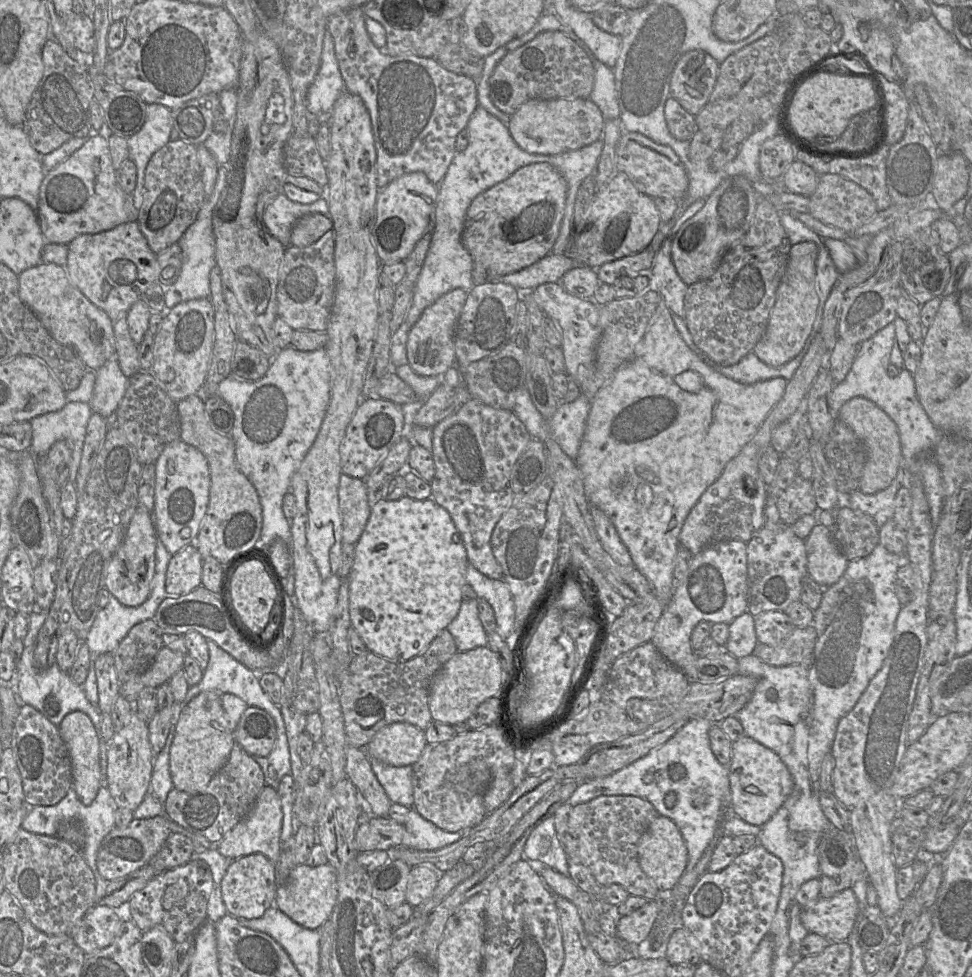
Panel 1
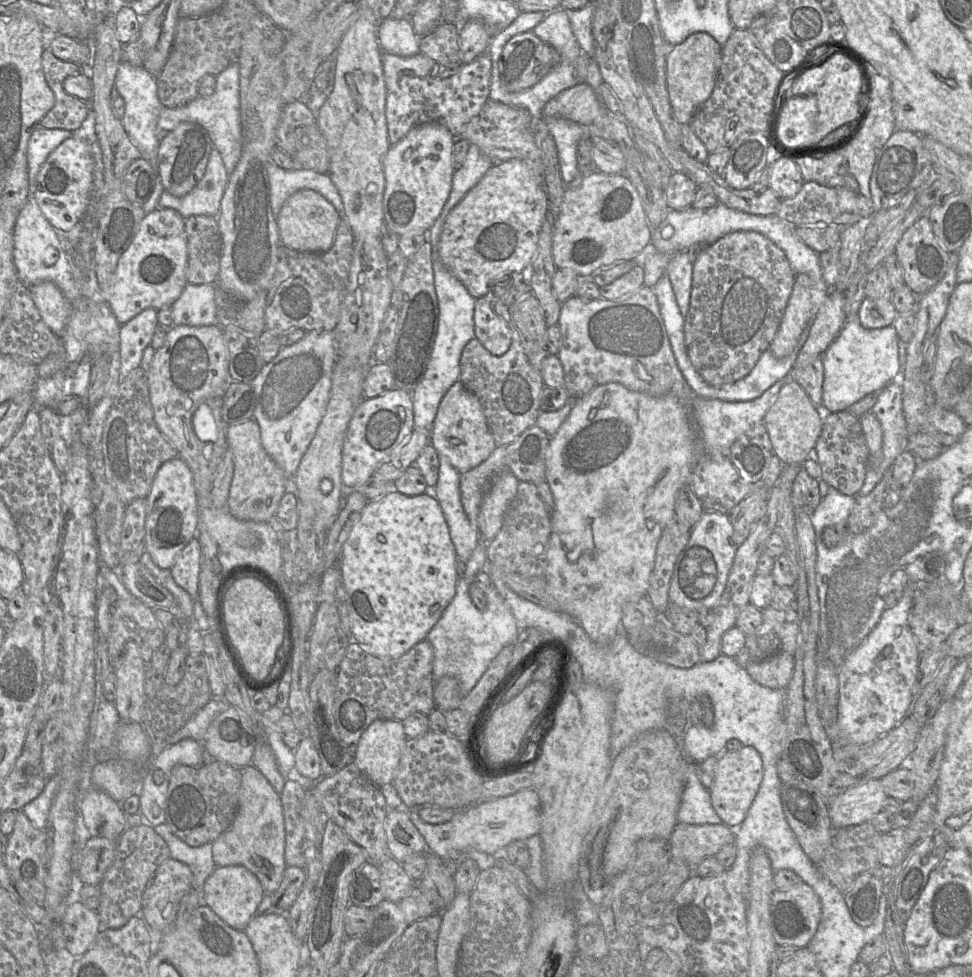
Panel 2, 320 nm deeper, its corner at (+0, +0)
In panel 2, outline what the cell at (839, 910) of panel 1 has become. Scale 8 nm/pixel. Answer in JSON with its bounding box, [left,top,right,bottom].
[771,882,822,948]

